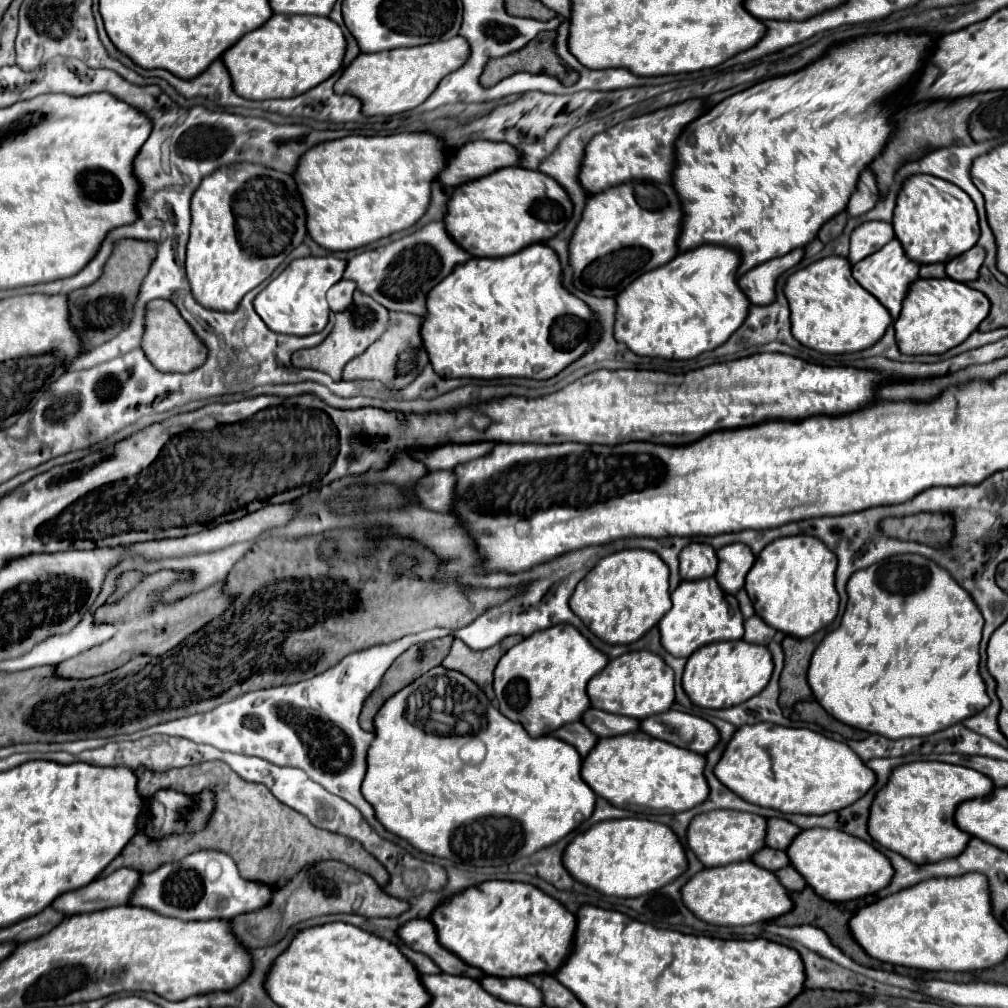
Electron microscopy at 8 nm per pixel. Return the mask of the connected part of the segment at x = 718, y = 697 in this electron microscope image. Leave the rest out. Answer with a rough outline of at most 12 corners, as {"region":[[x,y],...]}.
{"region":[[744,640],[696,650],[682,686],[702,708],[760,694],[774,664]]}

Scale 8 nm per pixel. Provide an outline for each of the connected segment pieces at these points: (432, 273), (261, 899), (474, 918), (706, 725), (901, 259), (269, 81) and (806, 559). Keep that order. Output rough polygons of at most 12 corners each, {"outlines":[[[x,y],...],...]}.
{"outlines":[[[430,222],[356,254],[344,278],[392,312],[472,256]],[[202,850],[142,874],[130,904],[180,920],[234,918],[272,888]],[[490,880],[438,906],[444,948],[488,976],[556,974],[576,916]],[[680,710],[640,720],[640,730],[698,754],[718,742],[708,720]],[[894,238],[852,276],[896,320],[920,264]],[[274,14],[226,54],[234,92],[294,98],[346,40],[324,16]],[[770,542],[746,576],[756,614],[808,638],[834,622],[836,558]]]}

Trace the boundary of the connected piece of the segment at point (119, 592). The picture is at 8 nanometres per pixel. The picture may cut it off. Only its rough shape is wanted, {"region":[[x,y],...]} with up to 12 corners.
{"region":[[128,570],[116,580],[106,604],[126,596],[142,578],[140,570]]}

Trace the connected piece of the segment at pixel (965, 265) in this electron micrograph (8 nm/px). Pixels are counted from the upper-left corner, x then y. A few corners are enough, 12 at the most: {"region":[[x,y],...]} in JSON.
{"region":[[980,246],[948,262],[946,274],[958,282],[978,278],[984,250]]}

